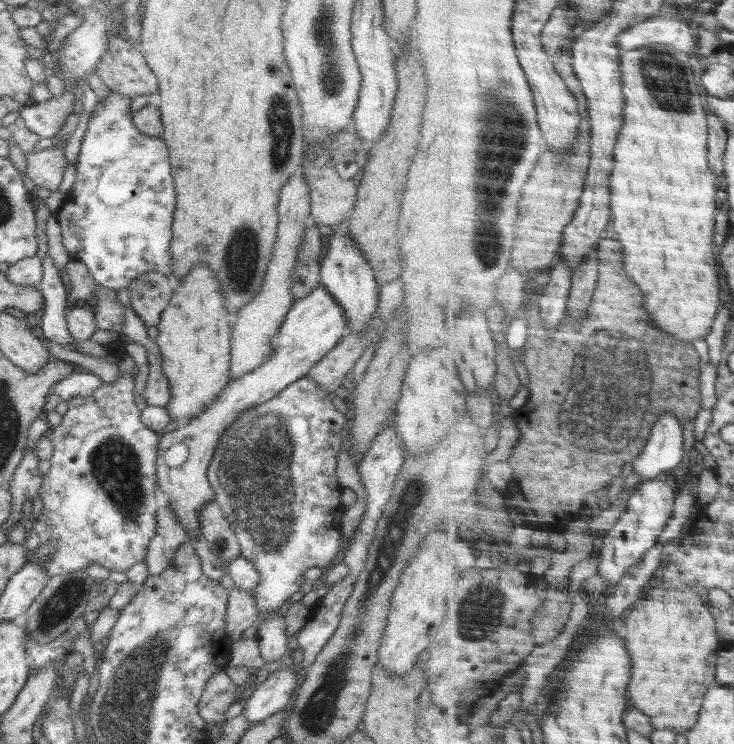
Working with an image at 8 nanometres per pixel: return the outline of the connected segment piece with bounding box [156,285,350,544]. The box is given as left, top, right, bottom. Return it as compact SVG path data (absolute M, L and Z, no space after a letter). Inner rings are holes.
M318 285L316 288L312 289L312 292L308 293L307 297L302 297L301 299L294 300L293 306L290 307L284 323L280 325L278 333L274 335L274 339L271 340L271 351L273 354L269 356L269 359L264 362L260 368L251 370L248 374L244 376L239 376L239 378L233 378L227 385L221 390L221 392L216 397L216 402L208 405L204 412L199 416L194 416L185 427L181 427L178 430L172 430L160 433L161 437L159 440L159 447L157 452L156 460L156 471L157 471L157 484L160 488L165 491L166 496L168 496L168 506L173 510L173 513L177 516L179 523L183 524L187 535L189 536L188 542L194 543L195 535L199 534L199 528L201 531L201 526L199 523L199 514L197 512L210 501L215 500L214 488L209 483L207 477L208 466L212 462L212 455L219 443L222 433L228 425L232 424L233 420L242 412L256 405L262 404L264 401L270 400L273 396L276 396L277 392L284 390L289 384L296 382L299 378L306 376L310 372L310 369L319 361L326 356L329 350L332 350L338 341L344 336L350 334L348 330L348 322L342 314L343 308L334 300L334 297L323 287L323 285ZM176 446L186 446L186 460L182 464L178 464L174 468L174 460L170 458L170 450L174 450Z

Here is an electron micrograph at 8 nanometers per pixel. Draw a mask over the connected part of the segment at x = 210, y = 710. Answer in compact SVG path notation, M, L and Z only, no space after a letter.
M226 672L212 675L206 682L197 705L204 723L216 724L225 721L228 709L238 700L239 690Z

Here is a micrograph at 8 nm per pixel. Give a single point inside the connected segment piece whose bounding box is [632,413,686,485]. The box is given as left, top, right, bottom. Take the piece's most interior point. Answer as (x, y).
(665, 451)

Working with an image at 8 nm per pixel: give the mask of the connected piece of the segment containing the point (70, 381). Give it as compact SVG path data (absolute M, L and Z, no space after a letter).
M81 371L65 376L51 388L51 392L58 394L62 400L69 402L73 398L88 398L100 388L103 381L94 373Z

